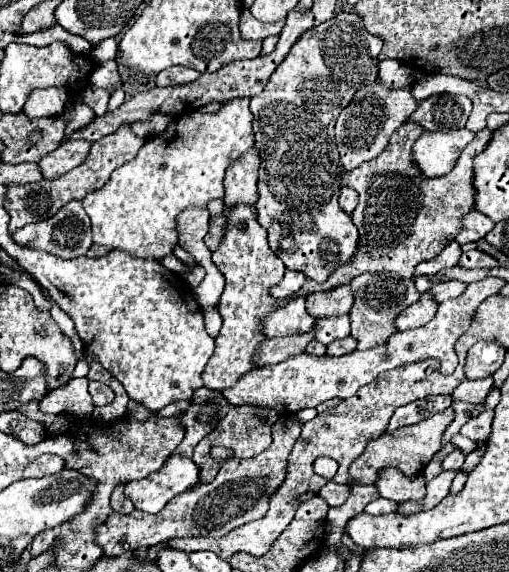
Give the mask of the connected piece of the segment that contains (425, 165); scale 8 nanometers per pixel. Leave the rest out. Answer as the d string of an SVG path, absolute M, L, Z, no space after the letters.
M467 128L451 132L423 132L413 146L413 162L427 178L439 178L453 170L463 148L475 138Z

